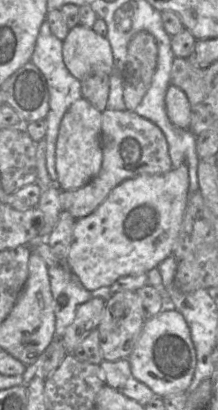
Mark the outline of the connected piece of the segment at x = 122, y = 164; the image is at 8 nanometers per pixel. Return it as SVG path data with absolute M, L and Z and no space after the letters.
M106 109L102 112L101 148L102 166L99 173L78 189L61 191L62 208L75 219L91 214L126 179L138 175L163 174L173 168L168 143L162 130L135 111Z

